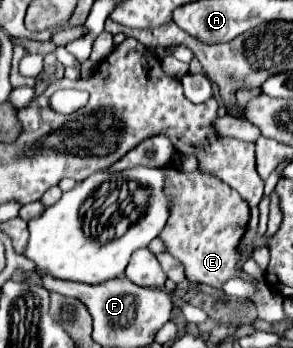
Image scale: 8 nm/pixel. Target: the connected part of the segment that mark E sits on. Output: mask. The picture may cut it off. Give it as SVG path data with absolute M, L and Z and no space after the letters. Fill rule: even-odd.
M166 164L164 174L164 192L170 200L170 218L160 232L160 240L164 242L166 252L184 266L188 282L222 288L228 278L242 276L242 272L236 270L236 246L246 232L250 216L248 204L226 182L212 174L208 176L202 170L182 172L174 164Z

